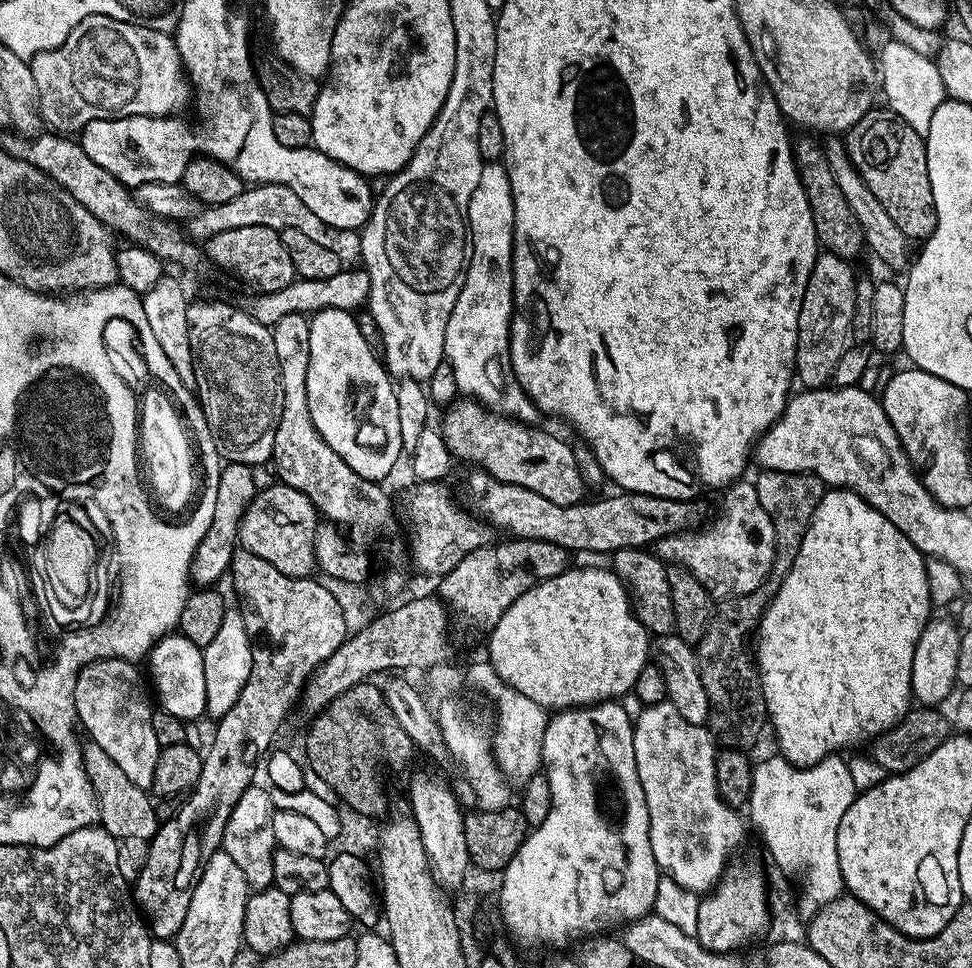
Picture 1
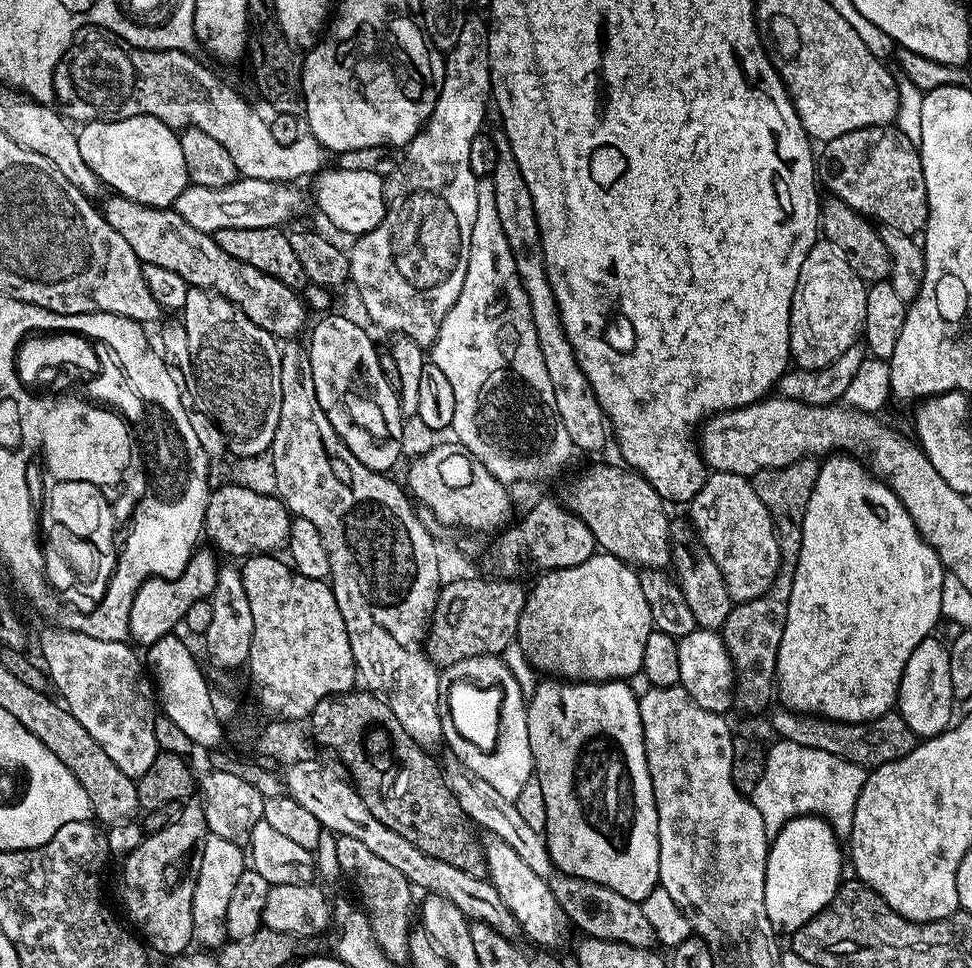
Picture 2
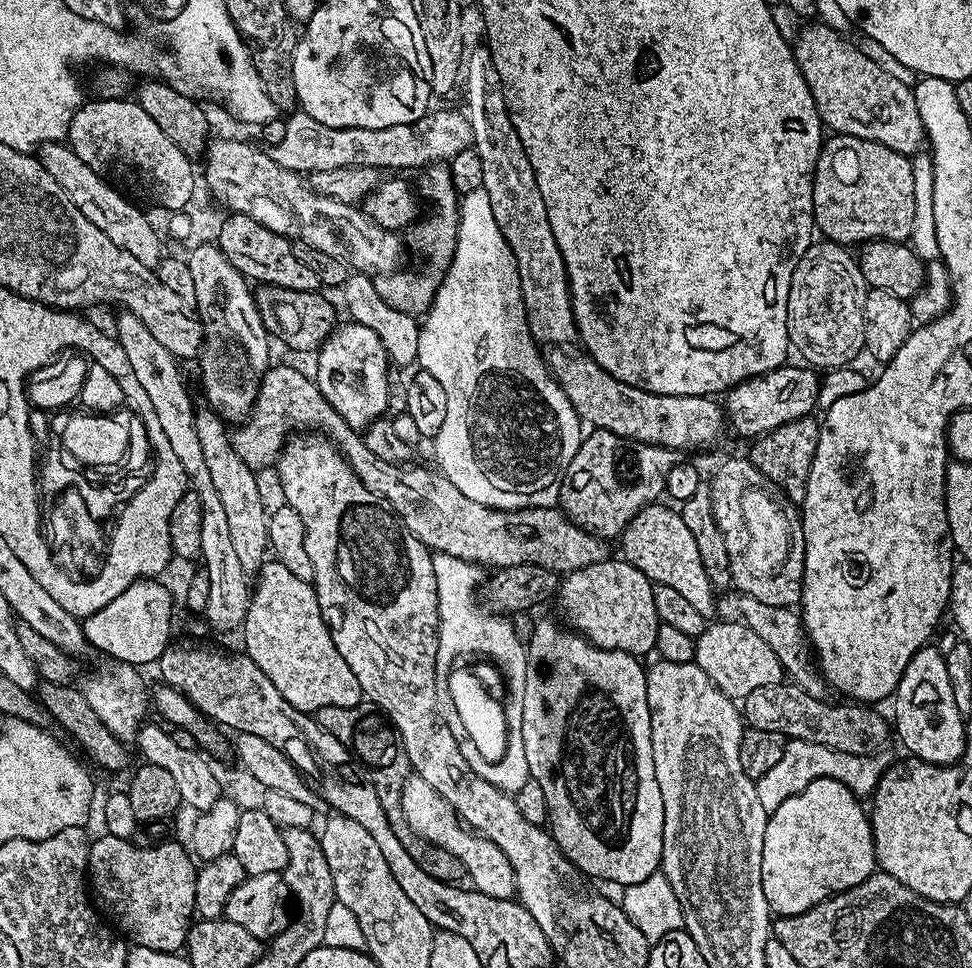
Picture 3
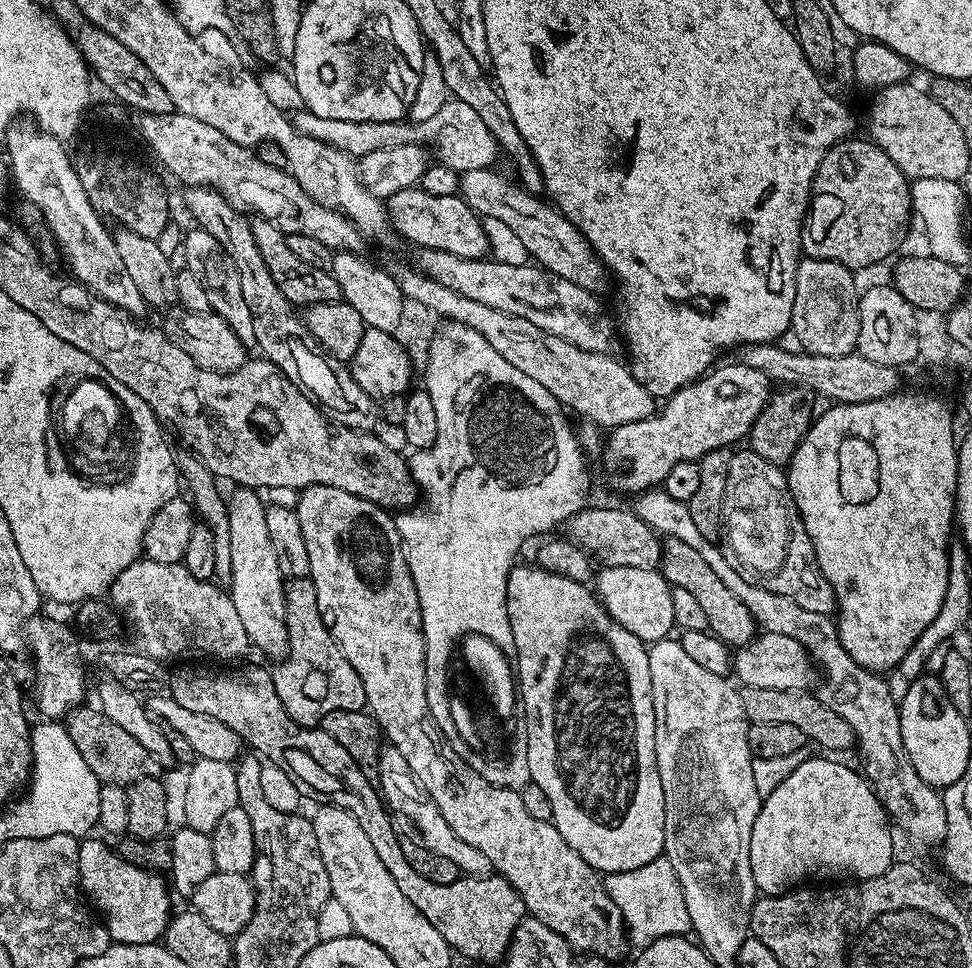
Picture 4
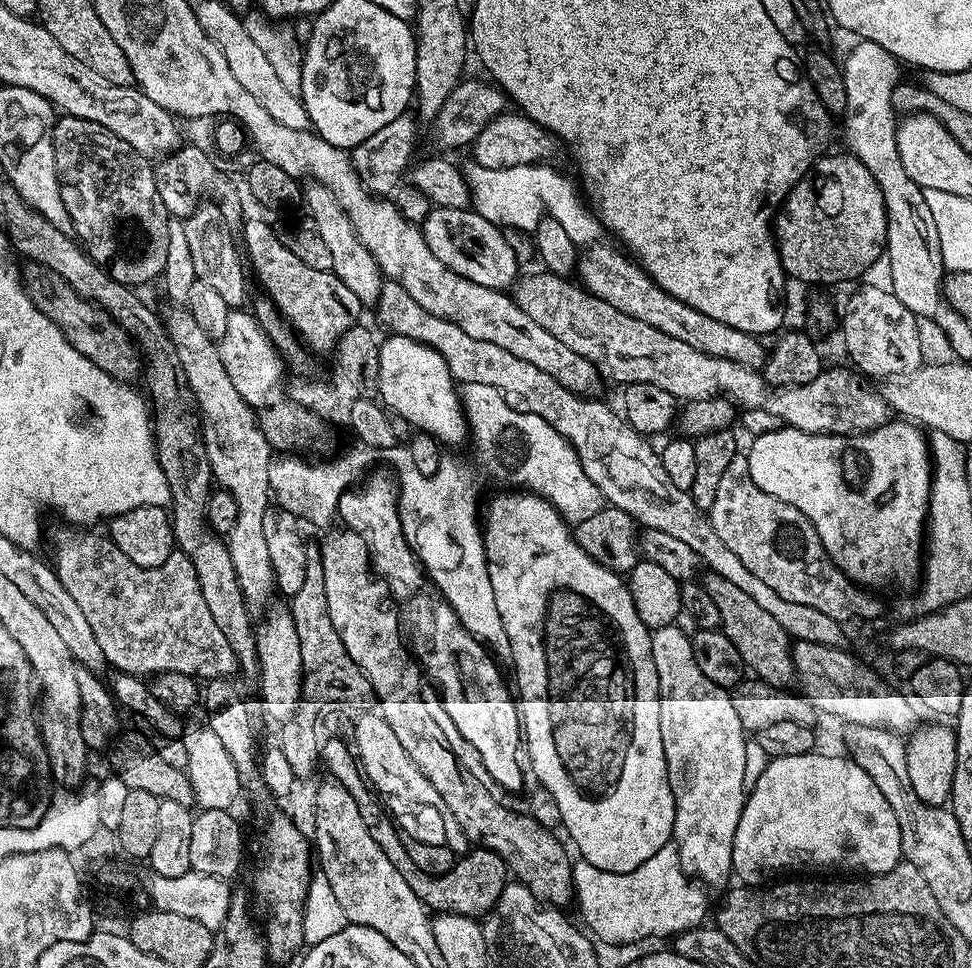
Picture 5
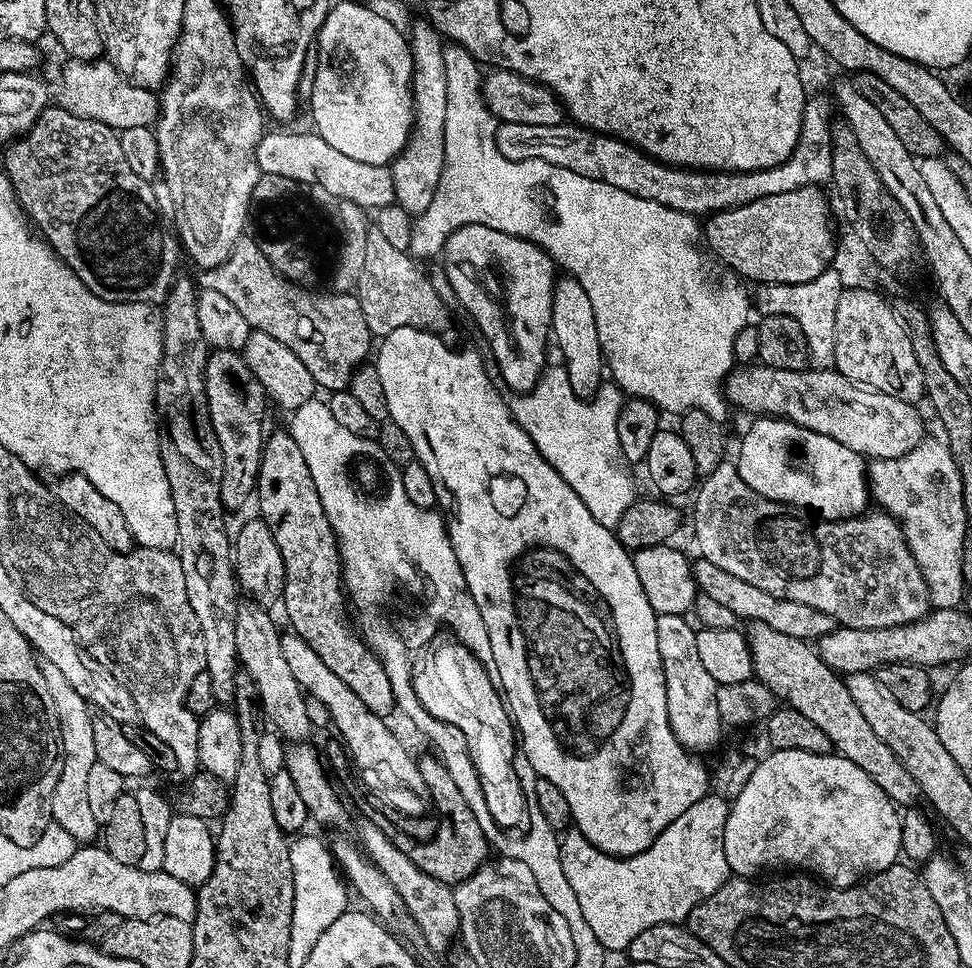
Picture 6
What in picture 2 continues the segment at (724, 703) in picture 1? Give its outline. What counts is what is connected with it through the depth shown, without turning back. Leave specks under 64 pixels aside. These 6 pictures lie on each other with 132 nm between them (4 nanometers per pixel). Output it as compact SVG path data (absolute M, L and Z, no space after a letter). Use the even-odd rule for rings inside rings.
M809 458L790 466L767 468L751 477L754 494L762 498L762 506L766 506L776 527L780 565L771 588L767 588L753 600L733 603L722 629L724 644L732 659L732 668L736 671L734 704L744 712L760 712L773 703L772 696L774 700L778 646L782 642L782 630L786 626L790 590L794 586L794 570L798 566L798 554L802 550L802 522L806 522L806 505L810 503L810 494L814 494L814 482L818 482L820 466L819 459Z

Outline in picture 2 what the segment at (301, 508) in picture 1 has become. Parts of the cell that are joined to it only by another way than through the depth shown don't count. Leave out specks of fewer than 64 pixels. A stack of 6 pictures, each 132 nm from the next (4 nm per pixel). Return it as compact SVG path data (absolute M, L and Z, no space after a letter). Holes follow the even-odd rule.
M224 482L208 495L204 532L212 540L211 545L222 554L244 558L249 554L268 554L287 547L291 522L291 512L277 495Z

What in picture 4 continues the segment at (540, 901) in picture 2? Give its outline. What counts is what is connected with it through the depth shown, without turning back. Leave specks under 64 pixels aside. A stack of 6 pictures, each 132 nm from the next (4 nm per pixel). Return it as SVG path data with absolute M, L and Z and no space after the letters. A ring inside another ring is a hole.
M381 747L374 776L378 781L378 791L385 805L397 817L399 817L398 815L405 816L416 827L414 832L420 843L430 850L434 850L434 854L442 854L442 858L450 858L450 862L454 862L454 866L458 866L458 870L465 876L486 876L493 871L490 858L486 858L486 854L482 854L482 850L474 850L474 846L462 842L462 838L458 838L458 834L454 834L454 830L450 830L450 822L446 822L446 818L442 818L442 810L438 810L434 798L430 798L430 794L418 782L418 778L410 770L410 766L406 766L406 758L402 758L402 754L397 748Z

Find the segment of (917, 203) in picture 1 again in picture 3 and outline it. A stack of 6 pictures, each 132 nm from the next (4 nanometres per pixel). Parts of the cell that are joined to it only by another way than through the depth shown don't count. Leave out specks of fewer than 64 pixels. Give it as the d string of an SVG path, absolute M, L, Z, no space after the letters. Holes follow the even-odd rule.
M829 135L816 158L816 171L812 177L812 212L816 216L819 235L825 241L843 246L859 246L866 240L907 241L914 226L914 170L911 159L878 142Z

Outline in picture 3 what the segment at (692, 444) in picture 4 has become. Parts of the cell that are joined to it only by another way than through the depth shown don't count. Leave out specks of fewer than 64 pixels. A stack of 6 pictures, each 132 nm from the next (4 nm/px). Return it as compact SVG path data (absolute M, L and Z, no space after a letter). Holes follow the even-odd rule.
M785 366L776 368L772 372L765 372L763 376L755 376L753 380L744 380L740 384L729 388L726 393L726 420L740 436L748 436L747 438L755 438L764 436L767 432L773 432L778 426L782 426L786 422L794 422L803 416L811 416L817 410L816 403L820 400L820 380L815 376L817 373L811 367L801 366L802 368L791 368ZM601 428L589 433L589 436L587 433L581 439L574 458L570 458L570 466L566 466L566 474L560 483L558 504L564 515L578 527L601 538L607 536L616 538L647 504L655 504L665 495L668 481L672 479L674 466L678 463L678 452L674 448L663 448L657 444L643 444L637 440L630 440L626 436L619 436Z

